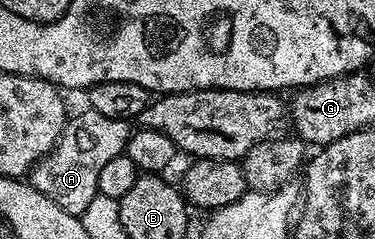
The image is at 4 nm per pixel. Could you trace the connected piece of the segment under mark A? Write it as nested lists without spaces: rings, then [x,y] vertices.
[[[90,108],[84,114],[68,117],[67,127],[48,154],[32,168],[29,181],[41,196],[49,196],[57,208],[80,216],[85,212],[93,198],[99,195],[97,179],[101,177],[104,165],[113,156],[124,153],[127,141],[131,139],[133,126],[128,119],[101,116],[101,112]]]

